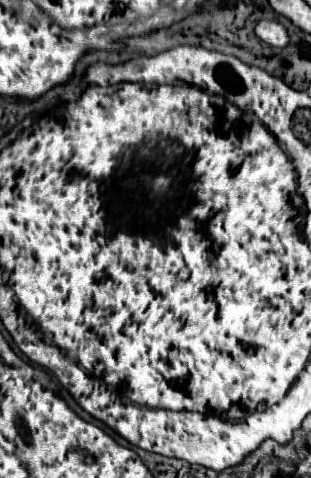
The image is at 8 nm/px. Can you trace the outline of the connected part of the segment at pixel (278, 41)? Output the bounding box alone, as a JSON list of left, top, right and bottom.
[255,21,291,49]

